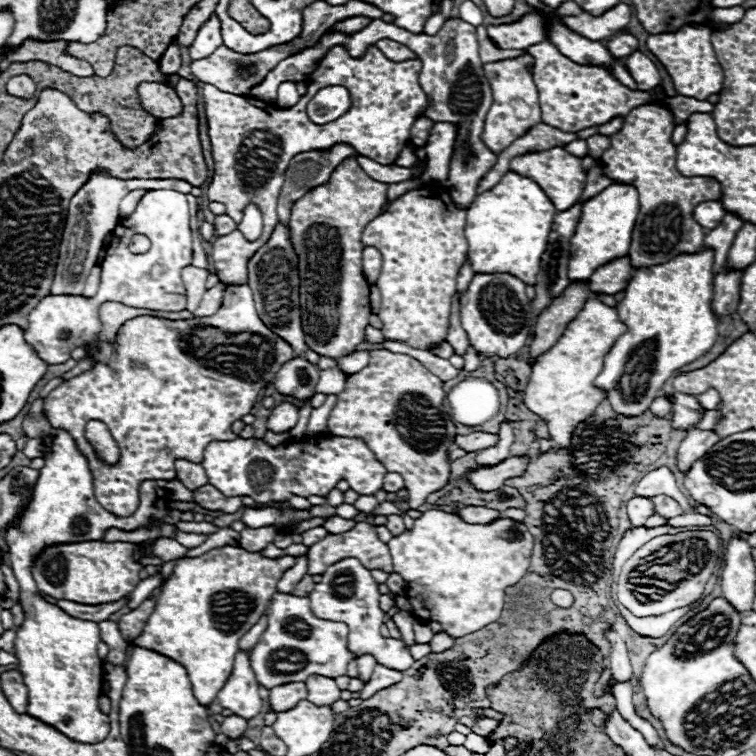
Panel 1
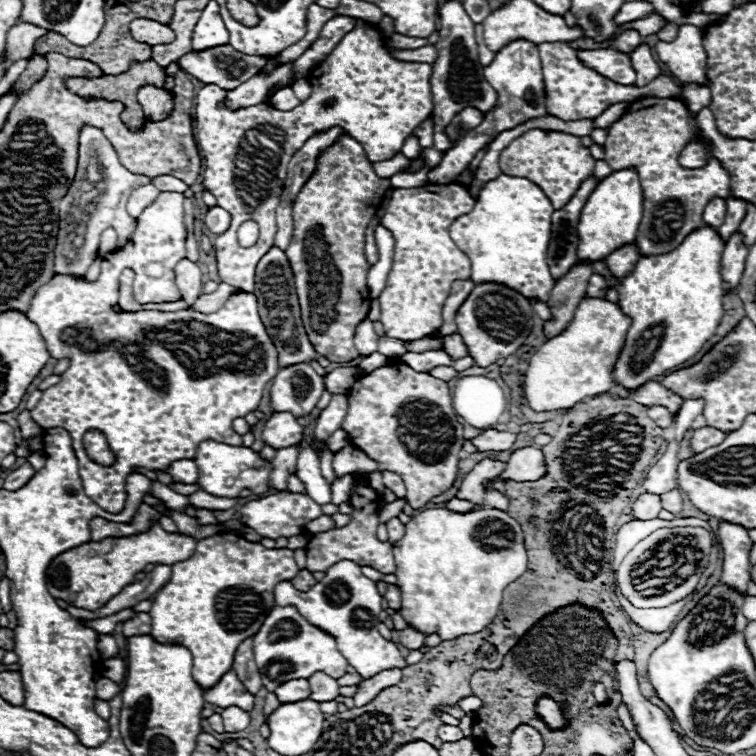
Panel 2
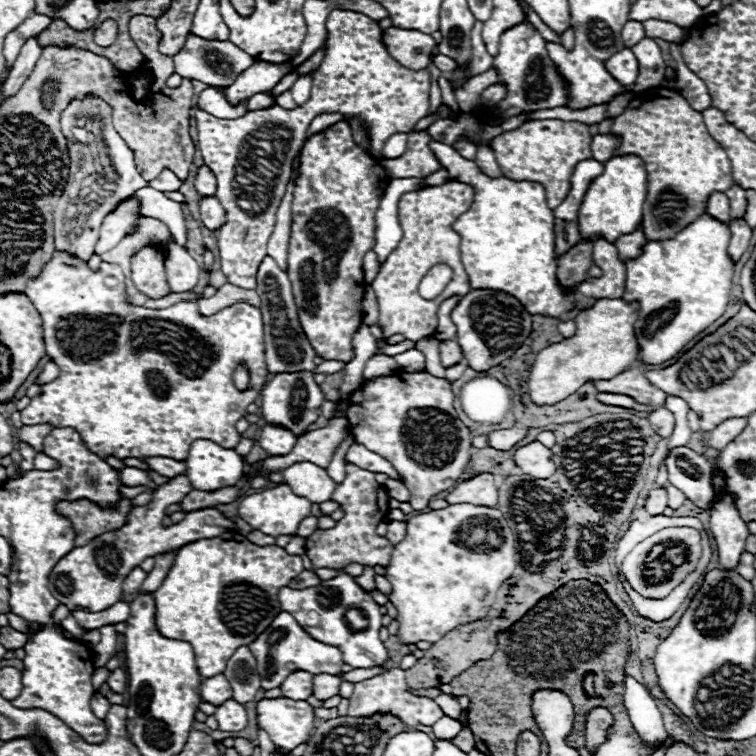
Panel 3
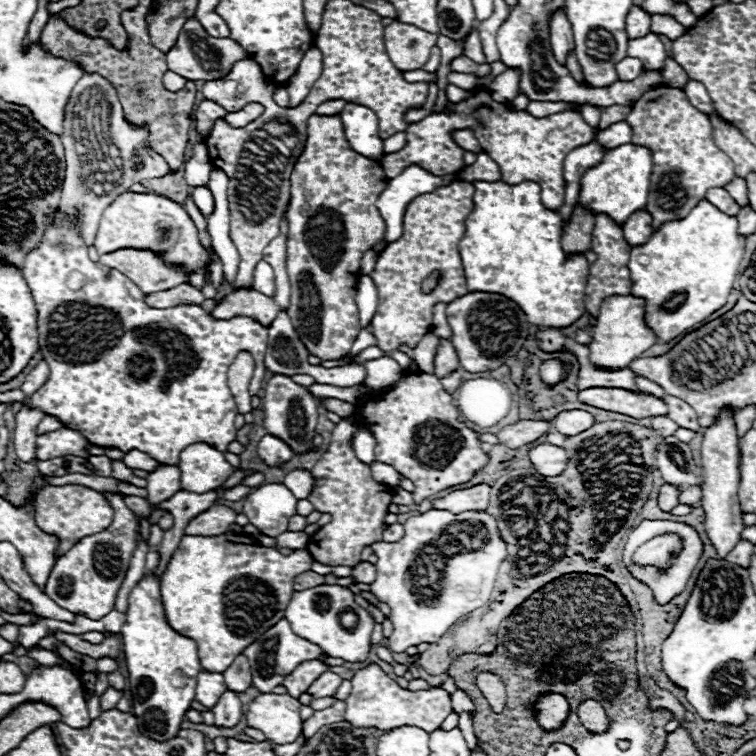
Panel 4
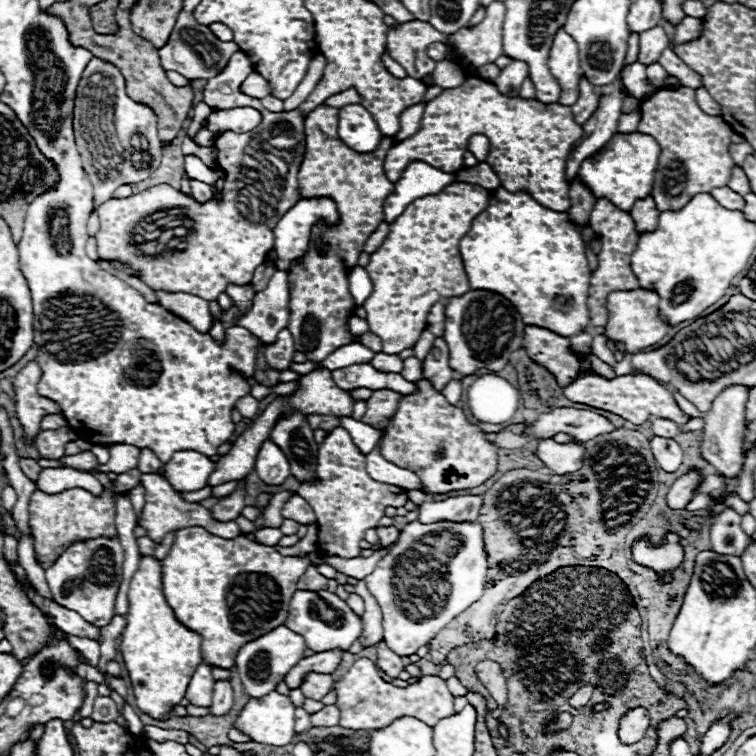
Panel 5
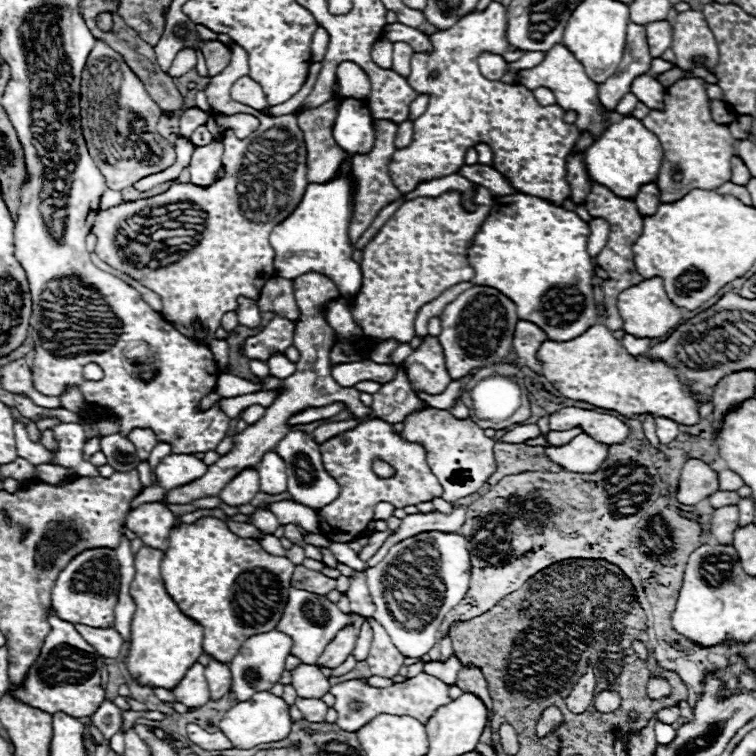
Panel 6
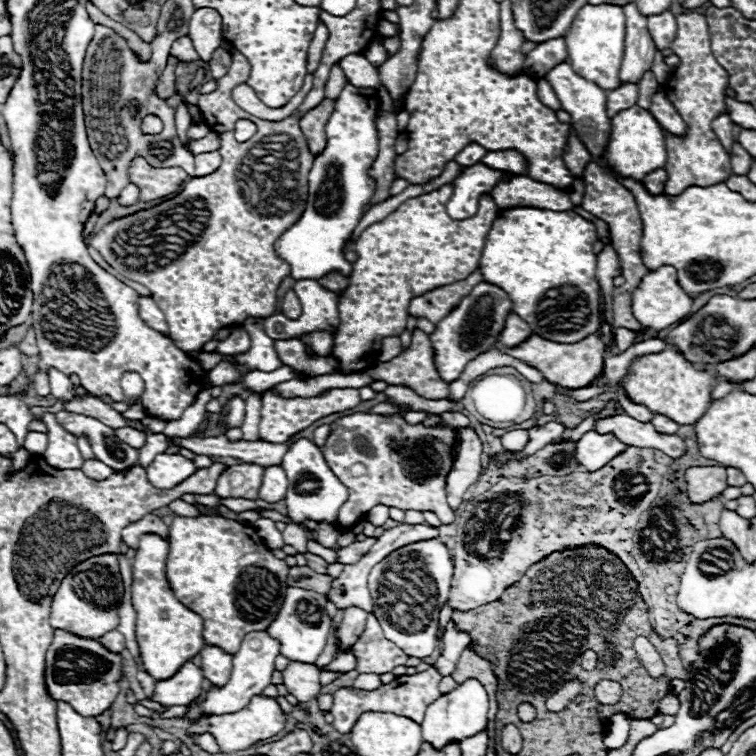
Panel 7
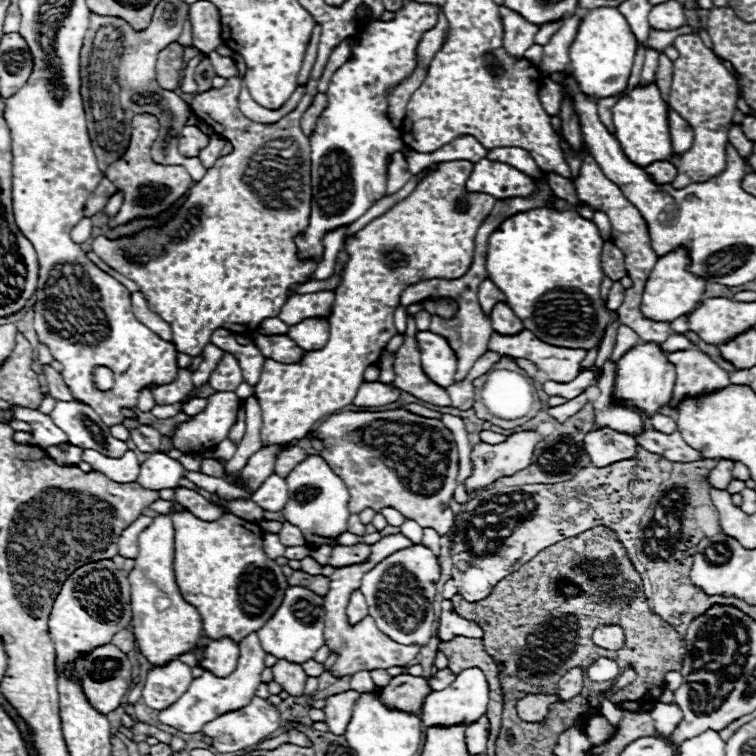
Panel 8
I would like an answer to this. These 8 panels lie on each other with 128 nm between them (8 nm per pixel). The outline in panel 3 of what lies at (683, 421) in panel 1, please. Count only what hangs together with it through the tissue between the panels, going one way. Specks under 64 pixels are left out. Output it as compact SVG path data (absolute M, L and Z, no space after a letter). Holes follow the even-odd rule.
M632 366L630 370L622 372L620 376L614 376L612 380L600 380L594 382L594 386L600 392L610 392L610 394L626 394L634 400L638 400L640 404L650 404L650 406L662 406L666 404L666 392L662 392L660 388L652 386L650 380L646 380L642 368Z

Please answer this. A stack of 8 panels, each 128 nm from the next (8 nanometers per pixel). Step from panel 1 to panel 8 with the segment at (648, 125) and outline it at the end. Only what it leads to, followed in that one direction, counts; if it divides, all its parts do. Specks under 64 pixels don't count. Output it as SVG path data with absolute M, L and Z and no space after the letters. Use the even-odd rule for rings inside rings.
M698 30L678 36L672 46L680 52L680 58L674 62L674 80L668 96L668 106L676 110L694 130L692 148L684 154L670 156L670 162L678 168L672 186L684 188L692 182L706 182L726 168L728 130L732 126L732 116L736 112L736 100L740 98L740 92L734 76L724 64L720 64L714 52L704 46Z

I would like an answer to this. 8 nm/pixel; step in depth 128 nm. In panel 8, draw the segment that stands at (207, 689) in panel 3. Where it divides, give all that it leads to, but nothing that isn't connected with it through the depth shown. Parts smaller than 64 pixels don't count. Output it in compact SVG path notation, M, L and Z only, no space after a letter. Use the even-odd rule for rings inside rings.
M174 660L162 668L150 668L144 682L142 698L154 710L168 708L186 692L192 680L192 668L180 660Z

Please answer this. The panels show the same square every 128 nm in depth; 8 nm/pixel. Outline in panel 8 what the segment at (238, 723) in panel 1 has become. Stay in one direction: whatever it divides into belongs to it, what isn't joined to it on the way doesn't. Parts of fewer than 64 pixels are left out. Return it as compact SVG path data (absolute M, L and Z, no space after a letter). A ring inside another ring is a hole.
M206 640L204 642L204 662L200 666L214 676L228 676L236 668L238 644L232 640Z

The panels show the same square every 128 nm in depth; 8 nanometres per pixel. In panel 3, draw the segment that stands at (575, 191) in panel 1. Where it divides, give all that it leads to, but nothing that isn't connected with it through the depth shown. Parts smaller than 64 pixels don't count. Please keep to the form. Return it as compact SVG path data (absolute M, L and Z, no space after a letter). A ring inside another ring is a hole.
M532 120L524 122L512 132L496 136L490 146L506 178L540 182L546 188L546 200L550 208L556 208L570 192L570 176L578 162L592 158L590 142L592 136L586 124L564 120Z

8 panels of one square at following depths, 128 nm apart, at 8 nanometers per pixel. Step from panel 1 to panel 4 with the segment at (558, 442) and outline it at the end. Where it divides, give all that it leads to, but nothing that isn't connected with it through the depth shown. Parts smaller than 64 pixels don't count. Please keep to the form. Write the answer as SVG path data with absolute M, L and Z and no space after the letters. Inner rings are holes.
M610 296L602 302L600 314L594 324L586 330L592 338L588 344L590 348L590 362L602 370L620 370L630 366L632 360L642 356L650 346L656 344L656 336L644 324L644 300L636 296ZM550 358L544 360L540 366L540 380L550 388L558 384L566 376L566 362L560 358Z

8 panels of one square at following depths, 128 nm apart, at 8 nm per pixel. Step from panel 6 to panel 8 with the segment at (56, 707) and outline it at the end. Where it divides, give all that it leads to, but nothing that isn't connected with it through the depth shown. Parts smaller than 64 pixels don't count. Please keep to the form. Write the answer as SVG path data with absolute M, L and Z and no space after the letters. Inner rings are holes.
M104 644L102 648L94 648L94 652L90 652L88 656L80 656L74 662L74 670L70 674L70 668L66 668L66 678L72 676L80 682L80 688L86 696L86 700L102 714L108 714L112 710L116 710L124 698L124 694L128 692L130 684L132 684L132 664L128 654L124 654L120 648L116 648L114 644Z

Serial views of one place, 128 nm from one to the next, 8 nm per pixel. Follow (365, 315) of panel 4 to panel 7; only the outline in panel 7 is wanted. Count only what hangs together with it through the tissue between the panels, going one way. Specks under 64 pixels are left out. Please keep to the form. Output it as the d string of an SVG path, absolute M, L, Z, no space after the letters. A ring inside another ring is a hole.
M346 86L342 90L342 94L336 98L334 104L334 112L326 124L326 138L328 138L328 146L326 150L314 158L312 170L308 174L308 202L306 202L306 210L302 212L300 220L290 226L274 244L278 256L282 260L286 260L286 264L290 266L290 278L294 280L304 280L304 278L324 278L330 272L340 272L346 278L352 274L352 262L346 260L344 256L344 246L352 236L352 230L358 226L360 218L362 218L362 208L368 204L368 200L374 194L374 180L368 176L368 168L374 162L374 156L378 154L378 132L376 132L376 112L378 112L378 92L374 88L354 88L354 86Z

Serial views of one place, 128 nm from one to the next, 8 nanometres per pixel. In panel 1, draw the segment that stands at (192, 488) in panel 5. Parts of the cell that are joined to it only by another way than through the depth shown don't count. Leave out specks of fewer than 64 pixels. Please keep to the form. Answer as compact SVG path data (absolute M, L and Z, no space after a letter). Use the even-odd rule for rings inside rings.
M320 434L320 436L304 436L300 442L288 440L280 446L270 446L262 438L236 438L228 442L210 442L204 450L204 462L202 462L208 482L218 488L224 496L250 496L260 504L284 504L292 496L328 496L330 490L336 488L340 480L346 480L354 492L360 496L372 496L382 488L382 480L386 476L386 468L380 464L380 460L370 452L366 442L362 438L346 438L346 436L334 436L334 434Z

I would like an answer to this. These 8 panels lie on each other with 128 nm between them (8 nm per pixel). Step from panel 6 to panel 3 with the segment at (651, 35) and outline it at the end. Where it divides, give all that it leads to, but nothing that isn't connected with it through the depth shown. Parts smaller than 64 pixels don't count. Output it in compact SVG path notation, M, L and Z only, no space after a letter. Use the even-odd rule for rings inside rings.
M644 38L636 46L630 48L638 60L640 74L632 86L632 92L644 92L648 88L660 86L664 74L666 74L666 64L662 60L662 52L658 44L652 38Z

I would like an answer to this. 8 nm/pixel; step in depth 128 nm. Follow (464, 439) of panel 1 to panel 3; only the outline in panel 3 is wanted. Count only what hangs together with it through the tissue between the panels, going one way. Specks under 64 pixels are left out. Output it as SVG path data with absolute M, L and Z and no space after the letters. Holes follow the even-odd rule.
M512 426L508 430L494 430L488 432L488 446L496 448L496 450L510 450L512 446L516 446L516 442L520 442L528 432L524 428Z

